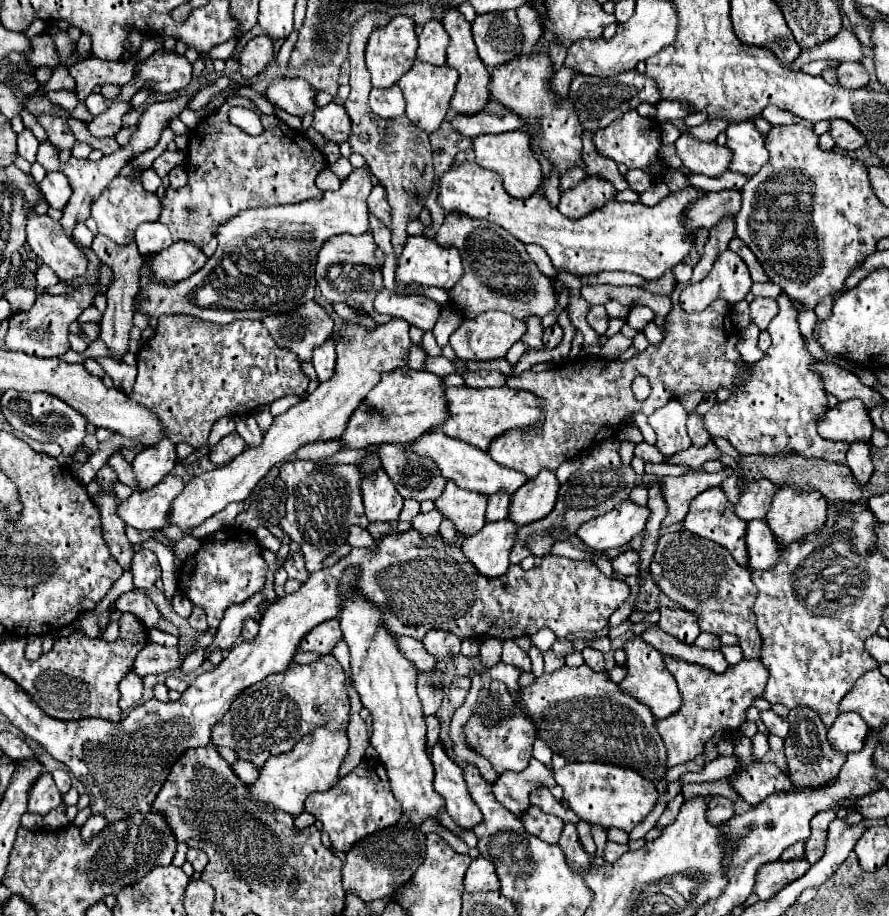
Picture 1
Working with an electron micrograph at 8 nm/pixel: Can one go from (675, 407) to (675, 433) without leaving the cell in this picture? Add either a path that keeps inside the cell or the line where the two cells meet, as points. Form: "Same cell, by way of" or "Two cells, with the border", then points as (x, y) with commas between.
Same cell, by way of (674, 433)

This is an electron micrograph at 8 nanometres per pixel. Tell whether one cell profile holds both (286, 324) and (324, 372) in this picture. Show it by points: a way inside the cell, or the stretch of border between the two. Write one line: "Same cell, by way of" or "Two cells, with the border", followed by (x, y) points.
Two cells, with the border (311, 360), (313, 349), (316, 346), (318, 346), (318, 344), (323, 344), (328, 338), (331, 338)

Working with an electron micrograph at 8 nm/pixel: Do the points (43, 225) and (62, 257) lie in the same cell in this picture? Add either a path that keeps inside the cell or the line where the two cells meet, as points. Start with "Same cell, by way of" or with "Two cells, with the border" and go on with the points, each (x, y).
Same cell, by way of (51, 248)

